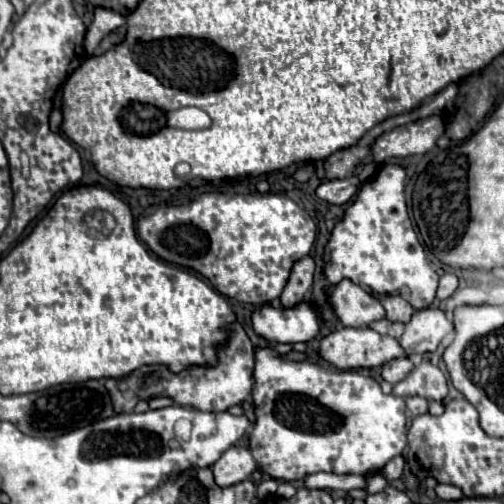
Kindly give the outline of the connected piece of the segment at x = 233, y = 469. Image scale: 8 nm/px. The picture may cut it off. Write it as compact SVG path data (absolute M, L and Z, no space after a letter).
M233 446L211 468L215 474L215 482L219 486L231 486L247 480L251 472L257 468L257 464L247 448Z

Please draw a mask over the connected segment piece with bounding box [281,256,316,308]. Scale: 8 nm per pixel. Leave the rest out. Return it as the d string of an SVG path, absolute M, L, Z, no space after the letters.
M303 256L301 260L297 260L297 264L293 264L291 276L289 276L289 280L287 280L285 288L283 288L283 294L281 294L281 304L285 308L295 306L305 298L307 290L313 284L315 268L316 265L311 256Z

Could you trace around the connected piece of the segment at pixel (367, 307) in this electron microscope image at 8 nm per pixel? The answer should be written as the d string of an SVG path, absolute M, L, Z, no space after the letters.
M349 280L331 286L331 304L345 326L369 326L385 318L383 304Z

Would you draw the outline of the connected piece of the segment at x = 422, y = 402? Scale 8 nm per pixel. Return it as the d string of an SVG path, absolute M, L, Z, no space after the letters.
M413 396L413 398L407 398L407 408L413 416L421 416L421 414L427 414L427 406L429 402L425 398L419 398L419 396Z

